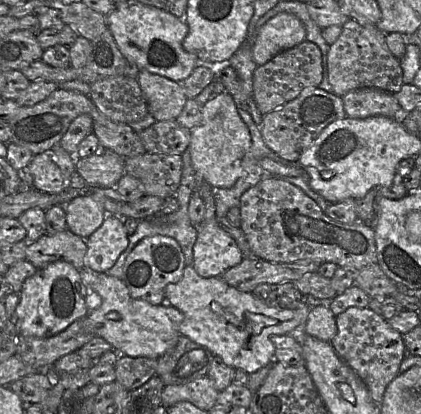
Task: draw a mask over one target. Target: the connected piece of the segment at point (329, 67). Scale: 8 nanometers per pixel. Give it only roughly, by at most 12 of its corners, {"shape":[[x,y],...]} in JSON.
{"shape":[[349,19],[325,58],[331,92],[404,85],[385,34]]}

